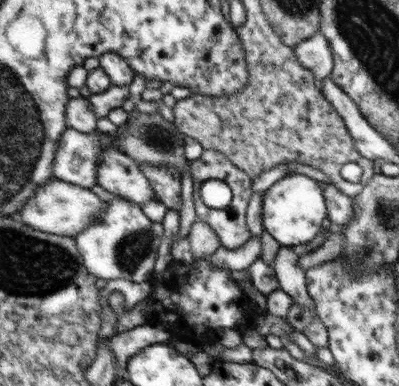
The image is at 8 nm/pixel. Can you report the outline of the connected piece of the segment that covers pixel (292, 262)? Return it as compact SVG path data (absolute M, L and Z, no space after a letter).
M279 246L279 253L275 257L273 266L279 289L286 293L299 306L314 309L314 300L307 290L306 271L300 267L298 260L301 253L289 246Z

